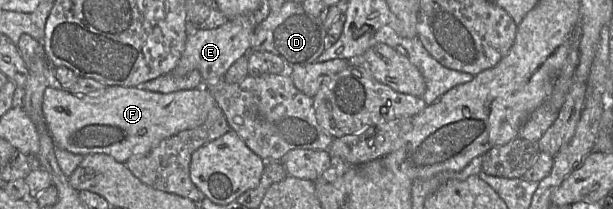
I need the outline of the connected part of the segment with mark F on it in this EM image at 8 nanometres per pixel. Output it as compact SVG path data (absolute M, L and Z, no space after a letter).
M52 83L44 91L42 111L55 148L82 156L106 154L125 163L132 156L149 153L166 138L202 125L215 105L215 98L204 86L171 93L152 92L138 87L111 86L98 93L72 94L57 83Z

